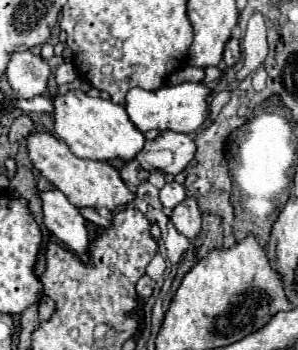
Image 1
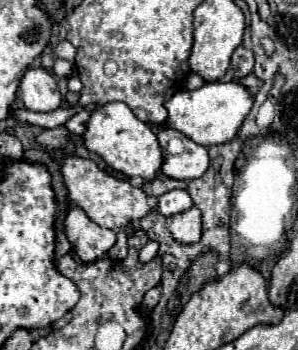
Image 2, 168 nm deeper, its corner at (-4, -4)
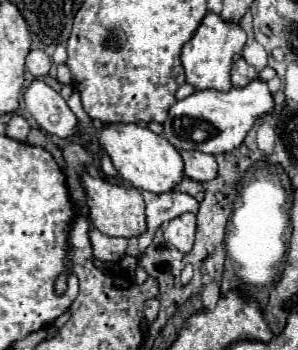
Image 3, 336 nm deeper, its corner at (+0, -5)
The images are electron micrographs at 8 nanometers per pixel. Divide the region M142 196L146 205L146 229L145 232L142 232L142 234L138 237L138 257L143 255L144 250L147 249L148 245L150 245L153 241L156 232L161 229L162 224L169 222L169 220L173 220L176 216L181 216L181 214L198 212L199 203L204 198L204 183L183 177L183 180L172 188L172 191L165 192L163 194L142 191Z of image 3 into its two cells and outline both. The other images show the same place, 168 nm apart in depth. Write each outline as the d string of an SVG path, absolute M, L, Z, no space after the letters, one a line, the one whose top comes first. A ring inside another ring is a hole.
M183 177L183 180L172 188L172 191L182 192L184 194L188 194L189 196L193 196L195 200L202 201L204 198L204 183Z
M142 191L142 196L146 205L146 229L138 237L138 257L143 255L144 250L151 244L162 224L173 220L176 216L181 216L181 214L198 212L200 203L193 196L175 191L163 194Z

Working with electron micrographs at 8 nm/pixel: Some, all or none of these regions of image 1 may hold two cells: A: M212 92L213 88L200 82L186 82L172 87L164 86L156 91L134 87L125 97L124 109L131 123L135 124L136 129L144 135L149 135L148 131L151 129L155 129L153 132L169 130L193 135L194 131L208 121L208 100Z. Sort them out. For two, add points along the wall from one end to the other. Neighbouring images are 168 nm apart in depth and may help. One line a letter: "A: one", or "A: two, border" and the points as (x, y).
A: one

